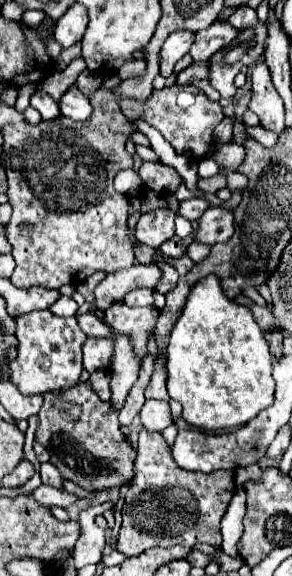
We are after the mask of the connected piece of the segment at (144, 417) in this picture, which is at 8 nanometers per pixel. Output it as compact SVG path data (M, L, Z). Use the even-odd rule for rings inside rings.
M155 399L145 401L145 405L141 409L141 423L149 431L163 431L165 427L169 427L173 423L169 403L167 401L155 401Z

